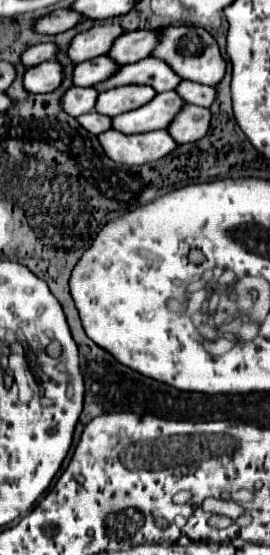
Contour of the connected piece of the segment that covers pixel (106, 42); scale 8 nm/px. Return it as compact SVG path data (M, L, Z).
M103 24L93 26L91 30L77 34L71 42L69 56L73 62L85 62L103 54L109 54L113 42L123 34L125 30L119 24Z

